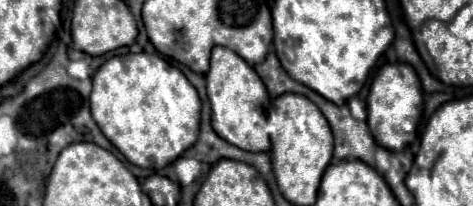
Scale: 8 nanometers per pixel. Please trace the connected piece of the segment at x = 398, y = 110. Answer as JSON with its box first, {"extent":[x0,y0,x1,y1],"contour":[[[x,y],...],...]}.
{"extent":[366,63,422,151],"contour":[[[394,63],[382,66],[372,81],[366,99],[368,127],[376,143],[390,151],[402,151],[416,139],[416,125],[422,115],[422,87],[416,71],[408,63]]]}

